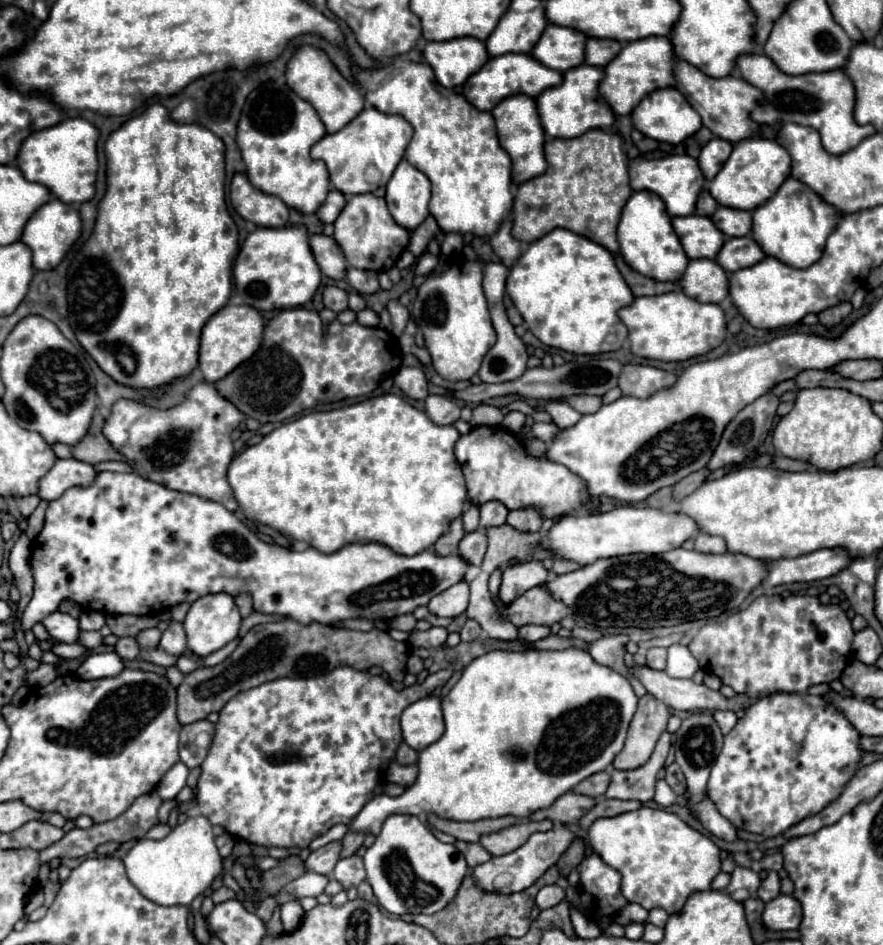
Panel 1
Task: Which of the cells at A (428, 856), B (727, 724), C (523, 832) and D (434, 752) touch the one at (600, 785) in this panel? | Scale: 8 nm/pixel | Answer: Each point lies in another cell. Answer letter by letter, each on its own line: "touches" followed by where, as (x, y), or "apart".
A: apart
B: apart
C: apart
D: touches (589, 776)

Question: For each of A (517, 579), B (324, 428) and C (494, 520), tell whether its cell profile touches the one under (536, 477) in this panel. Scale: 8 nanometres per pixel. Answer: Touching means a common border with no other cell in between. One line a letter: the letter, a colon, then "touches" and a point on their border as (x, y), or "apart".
A: apart
B: touches (461, 469)
C: touches (498, 502)

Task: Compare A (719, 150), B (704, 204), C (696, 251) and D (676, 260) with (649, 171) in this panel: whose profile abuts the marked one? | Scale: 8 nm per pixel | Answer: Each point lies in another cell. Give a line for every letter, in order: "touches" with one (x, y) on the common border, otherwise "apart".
A: touches (702, 171)
B: touches (697, 198)
C: touches (683, 216)
D: touches (658, 196)

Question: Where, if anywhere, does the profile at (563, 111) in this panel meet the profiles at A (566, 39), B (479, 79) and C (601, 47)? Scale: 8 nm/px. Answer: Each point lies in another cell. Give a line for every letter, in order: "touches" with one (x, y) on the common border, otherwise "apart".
A: touches (573, 68)
B: touches (550, 87)
C: touches (593, 65)

